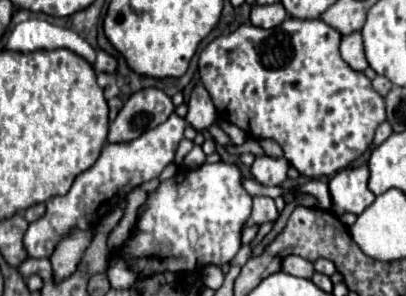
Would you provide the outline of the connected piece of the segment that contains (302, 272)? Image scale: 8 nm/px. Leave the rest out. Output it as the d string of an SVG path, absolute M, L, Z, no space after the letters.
M286 256L282 260L282 270L292 276L300 276L300 278L312 278L312 274L314 274L312 262L308 262L300 256Z

